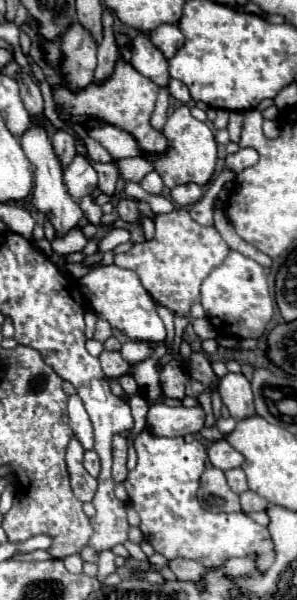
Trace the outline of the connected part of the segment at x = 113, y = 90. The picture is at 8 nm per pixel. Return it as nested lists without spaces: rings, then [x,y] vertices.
[[[118,58],[112,78],[108,82],[104,82],[104,84],[100,84],[100,86],[90,84],[80,94],[72,94],[64,86],[56,88],[56,92],[54,92],[56,104],[60,104],[72,116],[72,120],[86,122],[88,118],[100,118],[100,120],[104,120],[108,124],[114,124],[118,128],[128,130],[136,138],[136,142],[140,144],[142,152],[164,152],[166,150],[164,134],[156,132],[150,126],[150,116],[154,112],[156,96],[158,96],[158,86],[150,78],[142,76],[140,72],[136,72],[122,58]]]

